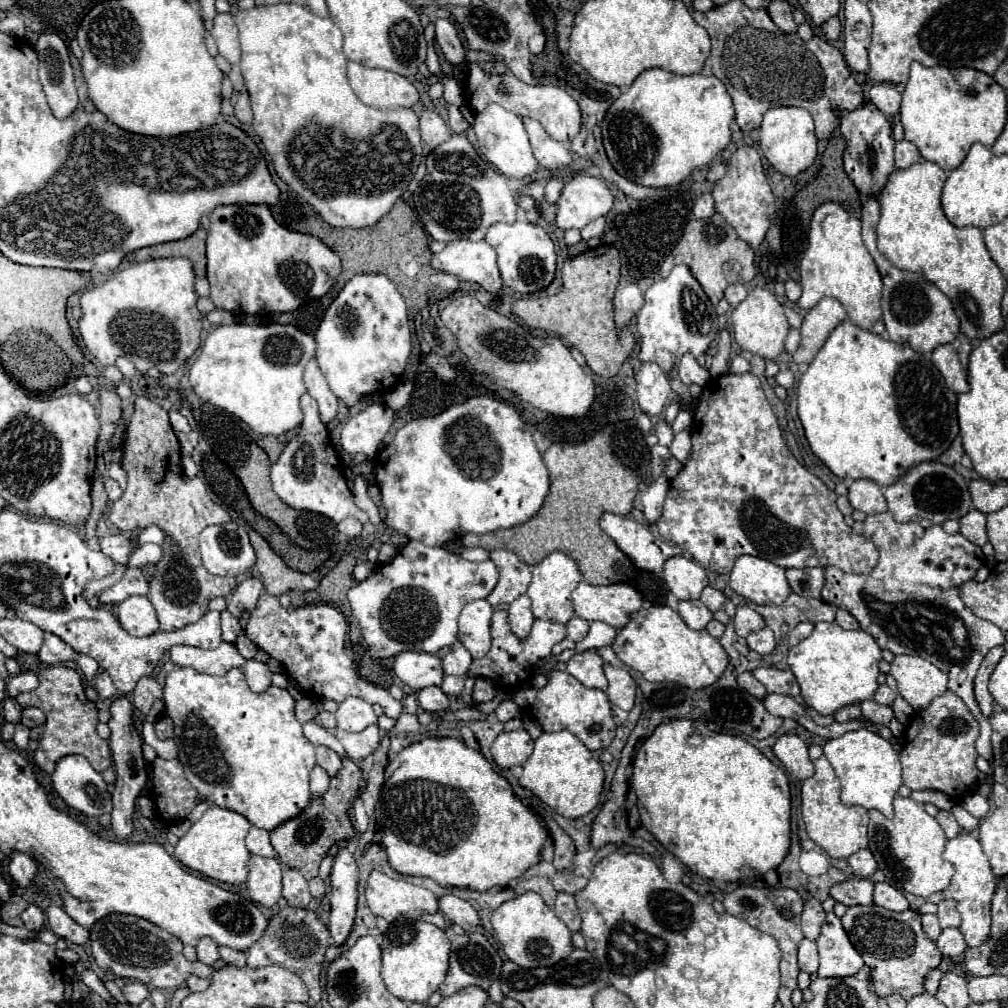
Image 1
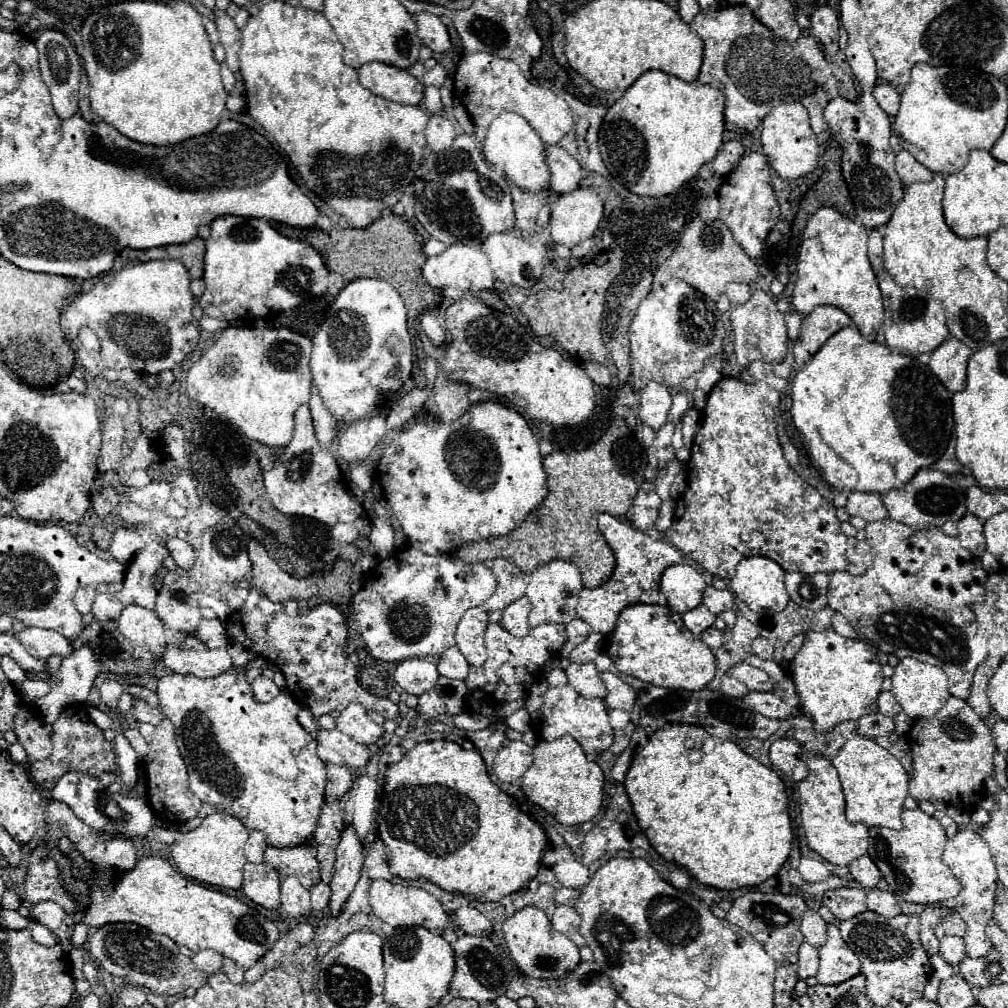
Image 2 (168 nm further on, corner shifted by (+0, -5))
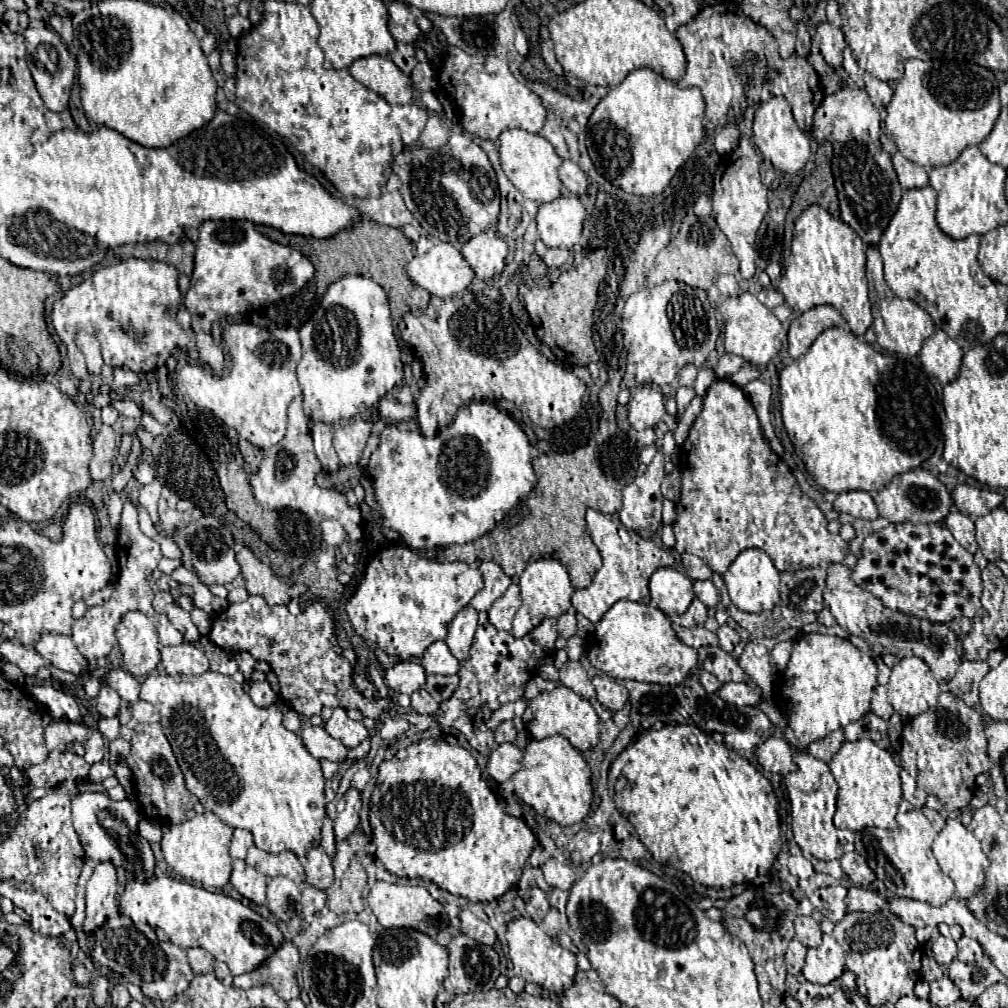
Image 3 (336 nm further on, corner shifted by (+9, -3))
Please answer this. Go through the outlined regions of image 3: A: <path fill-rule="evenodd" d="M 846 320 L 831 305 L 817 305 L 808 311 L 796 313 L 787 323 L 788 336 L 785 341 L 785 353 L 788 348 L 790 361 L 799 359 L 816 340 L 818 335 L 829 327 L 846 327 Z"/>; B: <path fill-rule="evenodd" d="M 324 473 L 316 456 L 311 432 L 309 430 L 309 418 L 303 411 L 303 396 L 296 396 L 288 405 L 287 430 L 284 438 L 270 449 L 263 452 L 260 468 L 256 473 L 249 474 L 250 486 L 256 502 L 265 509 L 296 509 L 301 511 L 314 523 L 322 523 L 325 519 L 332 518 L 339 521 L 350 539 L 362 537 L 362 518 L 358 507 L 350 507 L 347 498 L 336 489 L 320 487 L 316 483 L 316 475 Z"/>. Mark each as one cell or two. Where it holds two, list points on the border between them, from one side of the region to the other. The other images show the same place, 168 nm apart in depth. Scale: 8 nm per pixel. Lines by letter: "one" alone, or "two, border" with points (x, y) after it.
A: one
B: one

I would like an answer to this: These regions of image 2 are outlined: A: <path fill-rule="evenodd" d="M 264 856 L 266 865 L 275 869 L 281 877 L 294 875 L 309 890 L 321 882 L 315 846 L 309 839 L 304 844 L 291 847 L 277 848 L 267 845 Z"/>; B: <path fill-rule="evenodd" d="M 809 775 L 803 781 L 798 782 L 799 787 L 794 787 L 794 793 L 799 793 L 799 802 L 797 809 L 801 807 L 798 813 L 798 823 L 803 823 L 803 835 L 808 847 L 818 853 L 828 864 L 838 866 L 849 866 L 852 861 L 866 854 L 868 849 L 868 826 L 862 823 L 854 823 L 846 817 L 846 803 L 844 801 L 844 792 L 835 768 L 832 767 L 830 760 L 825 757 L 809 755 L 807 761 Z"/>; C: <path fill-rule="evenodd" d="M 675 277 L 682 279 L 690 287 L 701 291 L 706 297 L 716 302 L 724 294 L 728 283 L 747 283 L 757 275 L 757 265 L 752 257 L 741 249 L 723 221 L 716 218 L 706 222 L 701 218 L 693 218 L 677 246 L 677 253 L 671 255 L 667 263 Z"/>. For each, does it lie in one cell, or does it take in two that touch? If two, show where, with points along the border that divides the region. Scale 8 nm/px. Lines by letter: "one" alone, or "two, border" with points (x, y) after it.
A: one
B: one
C: one

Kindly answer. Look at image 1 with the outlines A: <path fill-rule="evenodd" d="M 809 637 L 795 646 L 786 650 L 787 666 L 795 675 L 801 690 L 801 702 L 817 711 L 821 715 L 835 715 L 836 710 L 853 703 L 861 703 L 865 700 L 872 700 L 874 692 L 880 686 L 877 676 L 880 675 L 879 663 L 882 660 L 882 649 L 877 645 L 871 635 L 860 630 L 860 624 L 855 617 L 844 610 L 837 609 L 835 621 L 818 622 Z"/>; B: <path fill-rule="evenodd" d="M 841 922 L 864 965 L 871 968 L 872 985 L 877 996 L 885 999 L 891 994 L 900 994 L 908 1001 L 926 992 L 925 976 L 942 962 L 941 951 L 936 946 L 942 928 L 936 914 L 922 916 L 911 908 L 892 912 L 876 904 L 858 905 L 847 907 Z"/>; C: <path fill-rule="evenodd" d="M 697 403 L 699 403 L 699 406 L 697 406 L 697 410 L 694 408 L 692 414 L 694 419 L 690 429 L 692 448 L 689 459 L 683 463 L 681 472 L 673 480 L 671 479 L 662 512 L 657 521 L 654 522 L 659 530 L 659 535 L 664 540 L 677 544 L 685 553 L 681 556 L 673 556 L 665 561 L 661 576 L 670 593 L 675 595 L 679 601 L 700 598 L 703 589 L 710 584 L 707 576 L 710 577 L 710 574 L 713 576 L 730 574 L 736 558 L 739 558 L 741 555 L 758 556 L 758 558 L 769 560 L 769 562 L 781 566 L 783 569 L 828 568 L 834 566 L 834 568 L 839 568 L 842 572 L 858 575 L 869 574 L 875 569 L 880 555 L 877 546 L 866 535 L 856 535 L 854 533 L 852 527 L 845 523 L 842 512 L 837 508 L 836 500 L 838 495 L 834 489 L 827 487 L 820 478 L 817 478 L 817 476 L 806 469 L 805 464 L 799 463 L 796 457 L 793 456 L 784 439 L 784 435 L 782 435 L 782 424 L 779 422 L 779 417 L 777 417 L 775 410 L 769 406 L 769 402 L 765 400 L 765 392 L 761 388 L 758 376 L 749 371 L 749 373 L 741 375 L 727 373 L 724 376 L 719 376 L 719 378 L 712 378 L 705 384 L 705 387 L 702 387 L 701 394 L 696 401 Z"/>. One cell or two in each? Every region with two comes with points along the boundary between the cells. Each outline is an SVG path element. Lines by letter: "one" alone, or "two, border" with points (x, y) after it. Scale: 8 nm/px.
A: two, border (834, 621), (845, 629), (859, 630)
B: two, border (922, 916), (922, 929), (935, 941)
C: two, border (685, 554), (687, 553), (693, 557), (709, 574)

